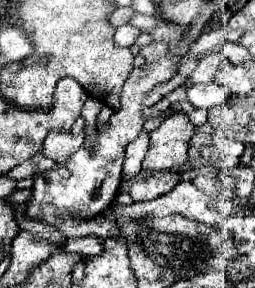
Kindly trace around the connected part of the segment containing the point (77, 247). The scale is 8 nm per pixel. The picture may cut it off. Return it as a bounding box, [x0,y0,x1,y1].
[63,236,103,258]

